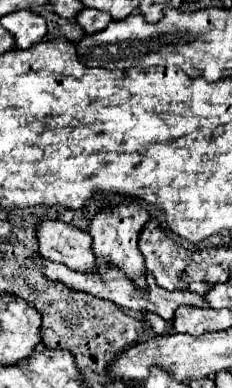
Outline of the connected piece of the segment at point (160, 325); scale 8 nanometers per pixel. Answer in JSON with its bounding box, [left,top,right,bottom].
[146,313,170,333]

